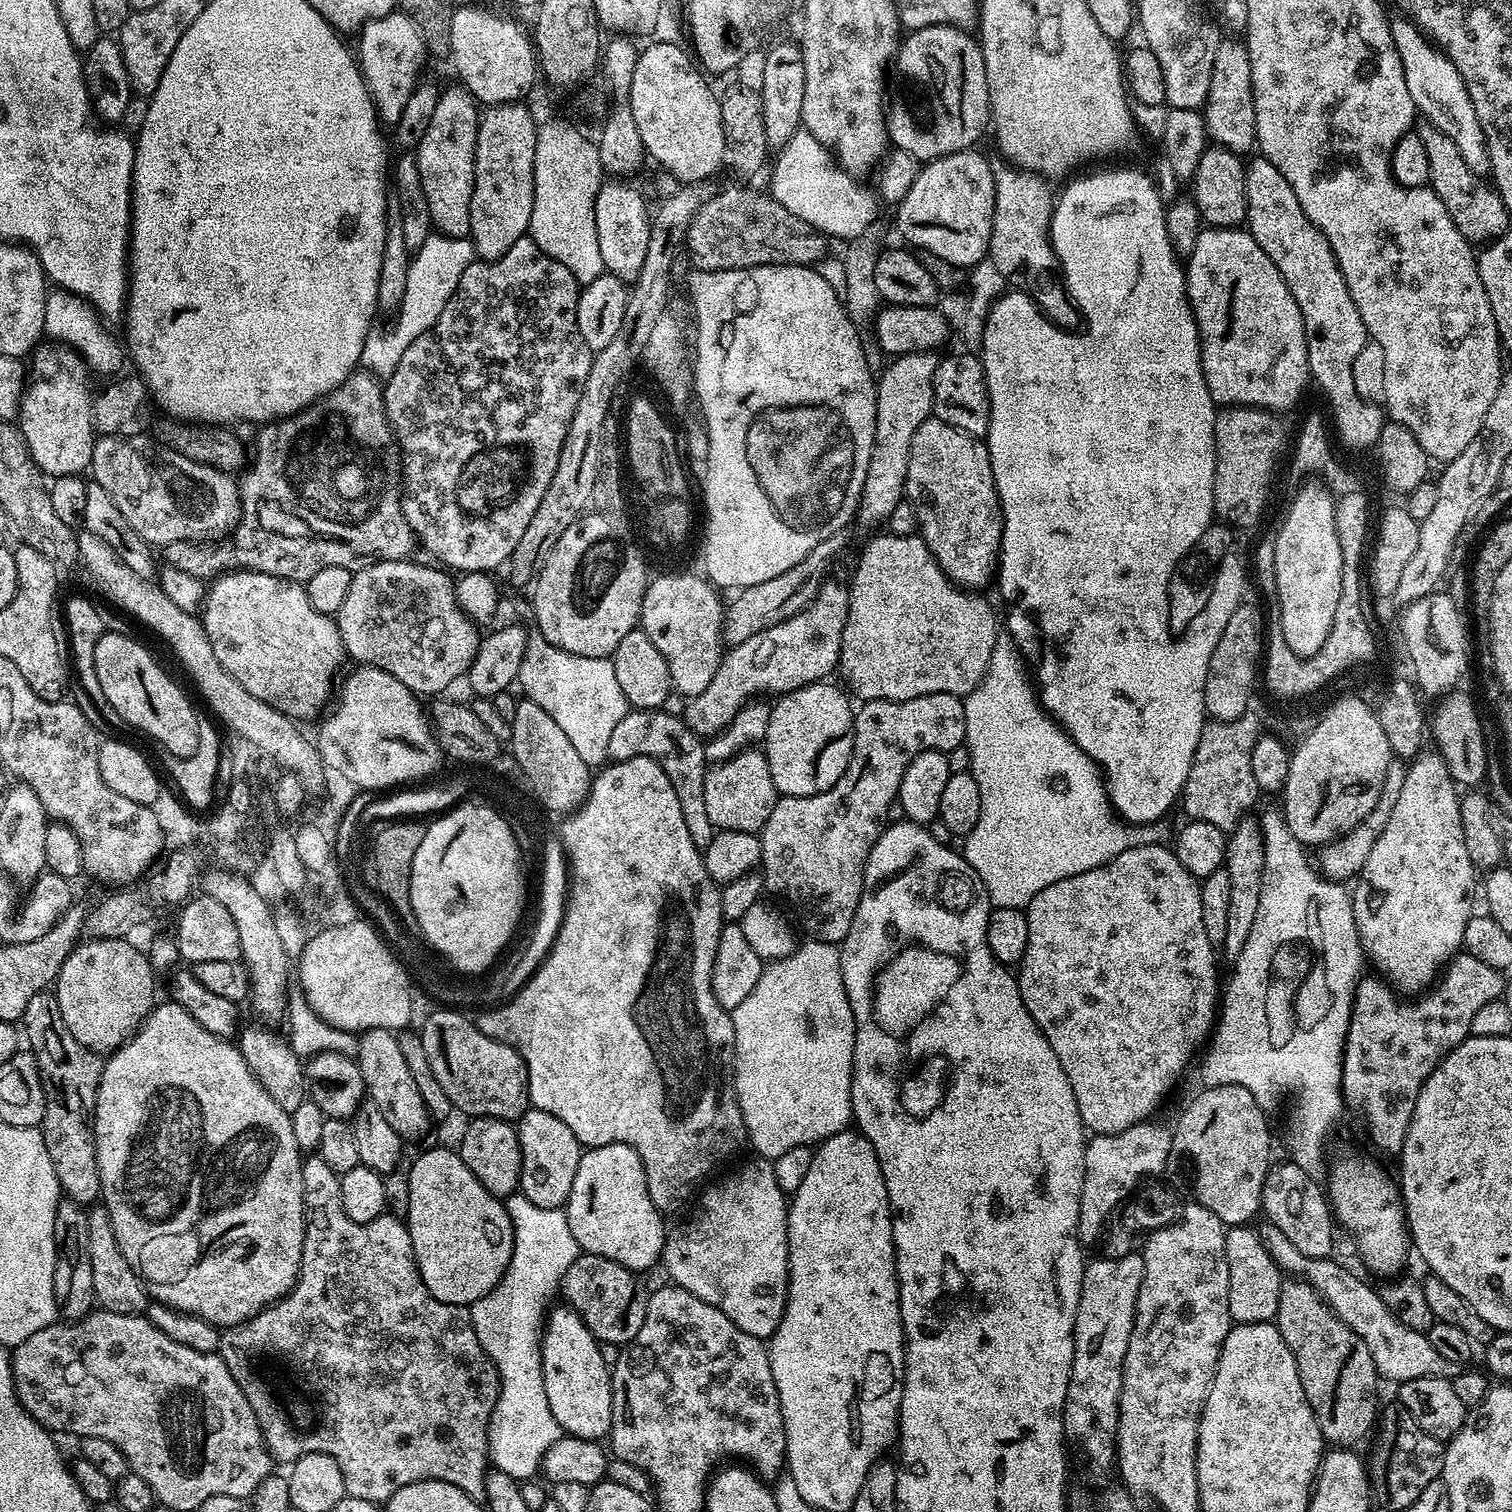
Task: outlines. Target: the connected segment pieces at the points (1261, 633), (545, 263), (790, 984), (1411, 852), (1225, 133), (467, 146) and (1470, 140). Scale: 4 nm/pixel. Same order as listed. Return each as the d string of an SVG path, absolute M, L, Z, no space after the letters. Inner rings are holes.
M1240 604L1238 610L1230 614L1230 622L1226 622L1226 630L1222 630L1222 638L1218 638L1214 654L1210 654L1210 670L1204 687L1204 711L1216 722L1245 719L1247 712L1244 711L1256 688L1256 667L1261 667L1262 653L1266 648L1266 616L1250 604Z
M526 234L518 238L518 242L514 242L514 246L506 250L506 254L502 254L502 258L476 258L470 266L466 266L466 270L462 270L462 278L458 278L458 286L450 302L446 302L438 322L434 322L434 326L430 326L426 334L418 334L418 338L414 338L410 346L406 346L406 354L402 354L394 374L387 377L384 384L384 409L402 457L402 514L410 530L416 535L419 547L425 548L437 560L433 560L437 565L453 573L491 573L492 568L498 567L499 564L507 565L512 551L518 546L526 526L538 509L538 504L546 495L558 467L563 439L566 438L567 427L574 416L575 406L578 404L579 395L582 394L594 355L592 349L586 346L586 342L582 342L582 334L576 325L580 289L581 285L577 284L574 274L570 274L570 270L566 270L562 262L545 254L532 241L531 235Z
M805 939L793 952L780 960L771 961L765 967L762 978L758 978L758 986L750 990L738 1007L731 1009L732 1025L734 1026L734 1053L736 1052L736 1080L734 1091L736 1101L742 1110L744 1125L748 1131L747 1139L757 1148L759 1155L765 1160L774 1161L786 1150L794 1150L794 1146L819 1145L820 1141L830 1138L834 1134L845 1131L853 1123L852 1118L852 1059L854 1058L854 1042L856 1041L856 1023L854 1014L850 1010L850 1002L846 994L846 986L842 982L840 969L840 950L835 944L827 944L821 940Z
M1421 751L1418 759L1407 765L1402 794L1391 811L1386 828L1378 834L1370 856L1354 880L1352 909L1360 947L1370 964L1372 960L1377 968L1373 969L1382 974L1393 989L1404 994L1420 994L1432 987L1448 961L1461 951L1466 922L1474 915L1472 887L1475 884L1477 887L1478 872L1470 862L1470 854L1466 854L1466 842L1462 838L1460 798L1458 786L1440 753Z
M1240 38L1221 39L1215 51L1213 73L1210 76L1208 99L1202 113L1207 139L1213 145L1228 148L1237 154L1256 148L1256 119L1254 118L1254 90L1250 78L1250 54L1247 43Z
M455 86L439 93L430 124L414 149L418 175L422 178L422 194L430 206L432 227L439 235L467 240L472 235L469 226L470 194L474 192L474 162L476 135L481 113L478 101L467 88ZM477 108L477 112L476 112Z
M1407 18L1391 21L1392 37L1398 58L1402 60L1402 74L1406 74L1406 87L1410 89L1410 98L1414 98L1417 113L1427 123L1434 125L1454 146L1458 154L1466 161L1466 166L1474 170L1474 174L1487 177L1492 166L1488 135L1482 130L1482 122L1478 122L1478 110L1474 110L1474 102L1470 102L1470 94L1466 90L1466 82L1450 58L1445 56L1419 28L1413 20Z

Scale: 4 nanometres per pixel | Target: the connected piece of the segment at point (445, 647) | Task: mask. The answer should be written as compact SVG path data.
M412 558L379 560L376 564L359 568L352 573L350 591L334 619L345 653L351 659L353 656L357 665L386 670L386 674L394 674L394 678L398 678L398 682L402 682L411 692L432 698L437 694L447 693L444 691L459 676L461 679L467 673L479 650L482 636L481 633L476 633L477 625L469 620L456 602L453 577L439 567L427 568L414 561Z

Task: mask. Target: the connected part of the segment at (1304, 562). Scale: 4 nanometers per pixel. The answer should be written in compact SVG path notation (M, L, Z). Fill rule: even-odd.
M1323 483L1304 484L1296 492L1280 530L1275 533L1274 578L1277 592L1275 607L1280 609L1282 636L1289 644L1293 657L1309 658L1322 650L1330 628L1334 626L1334 610L1338 610L1338 598L1342 598L1344 585L1344 551L1336 529L1336 505L1332 492Z

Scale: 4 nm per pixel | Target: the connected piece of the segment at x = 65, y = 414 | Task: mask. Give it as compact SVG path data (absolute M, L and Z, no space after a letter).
M67 346L44 347L37 347L31 357L30 376L36 381L31 381L20 397L18 427L29 455L45 477L80 476L91 469L98 439L88 385L90 369L84 357Z

